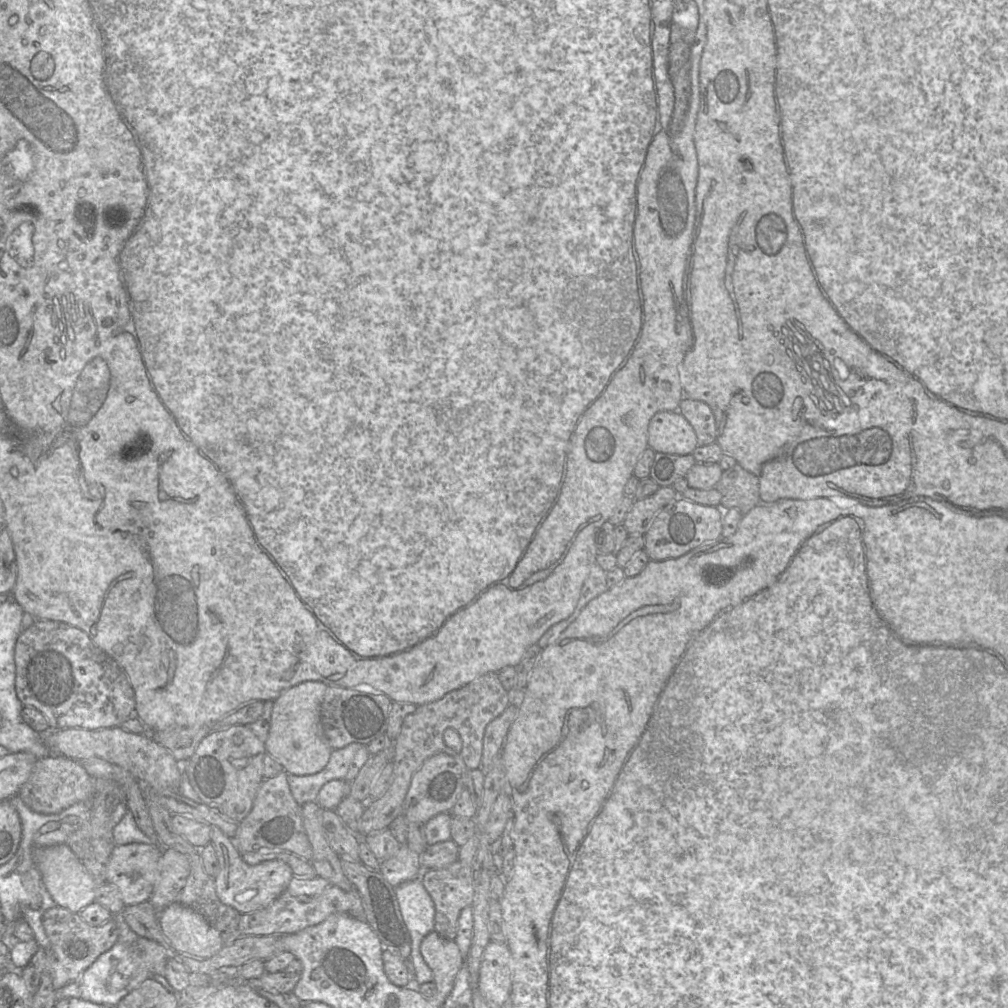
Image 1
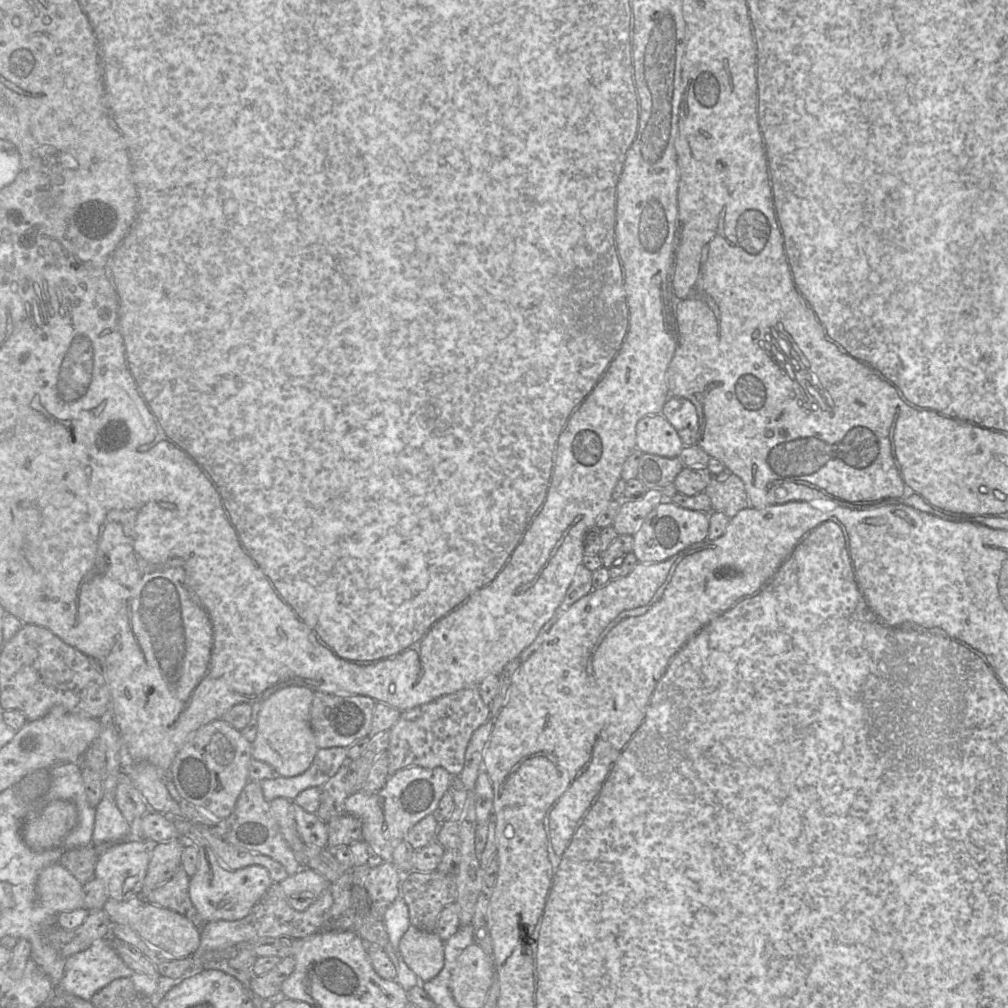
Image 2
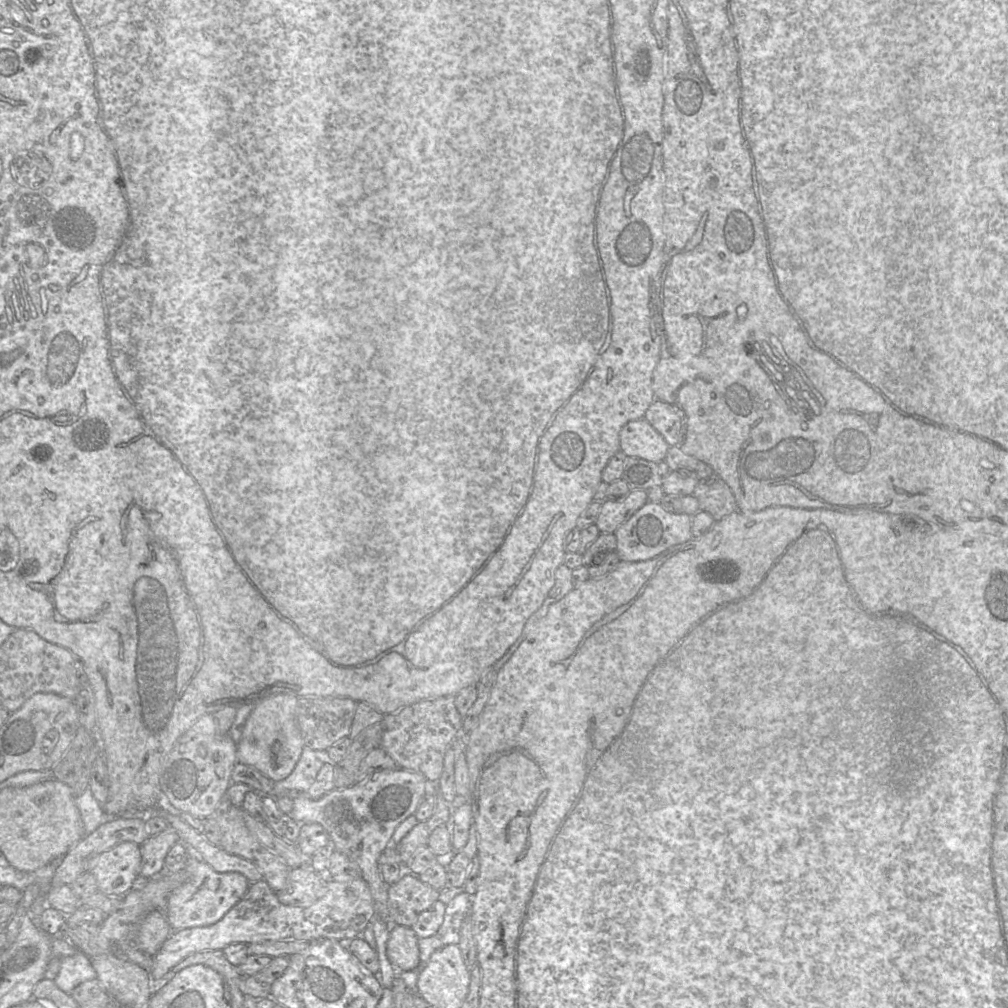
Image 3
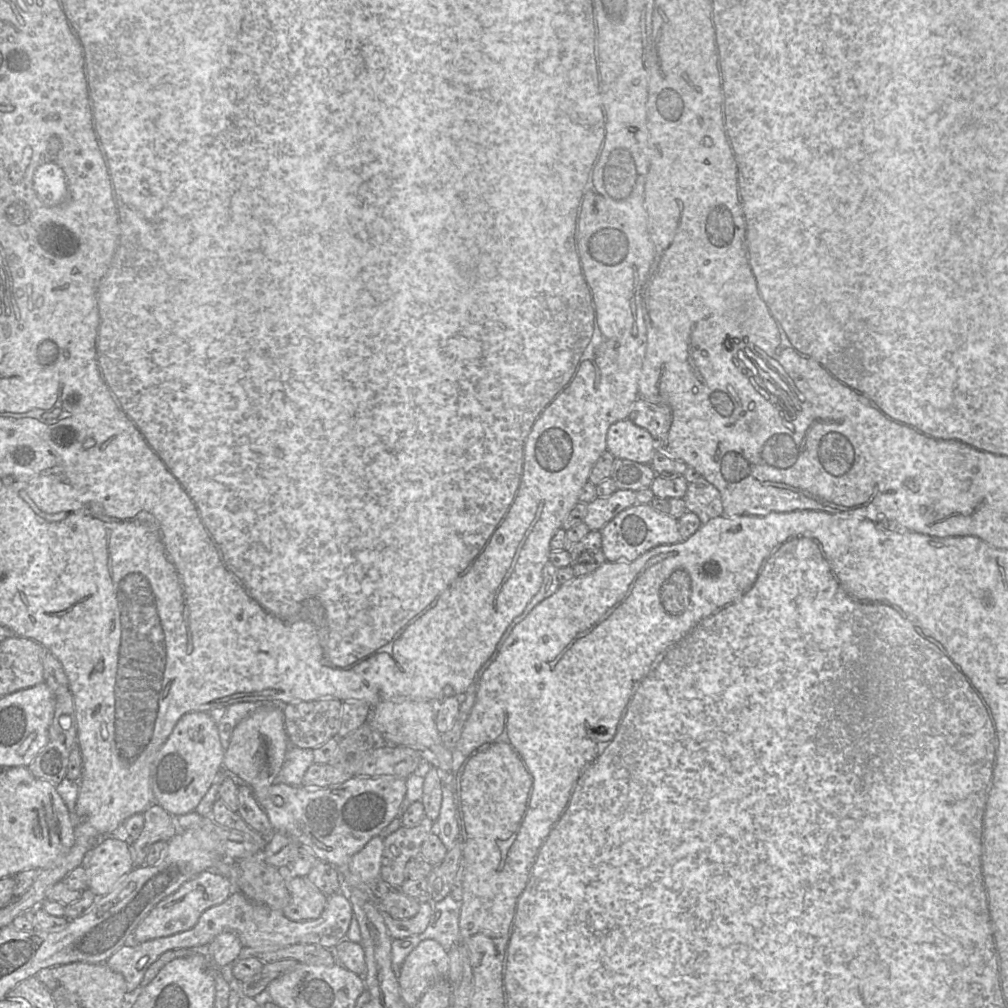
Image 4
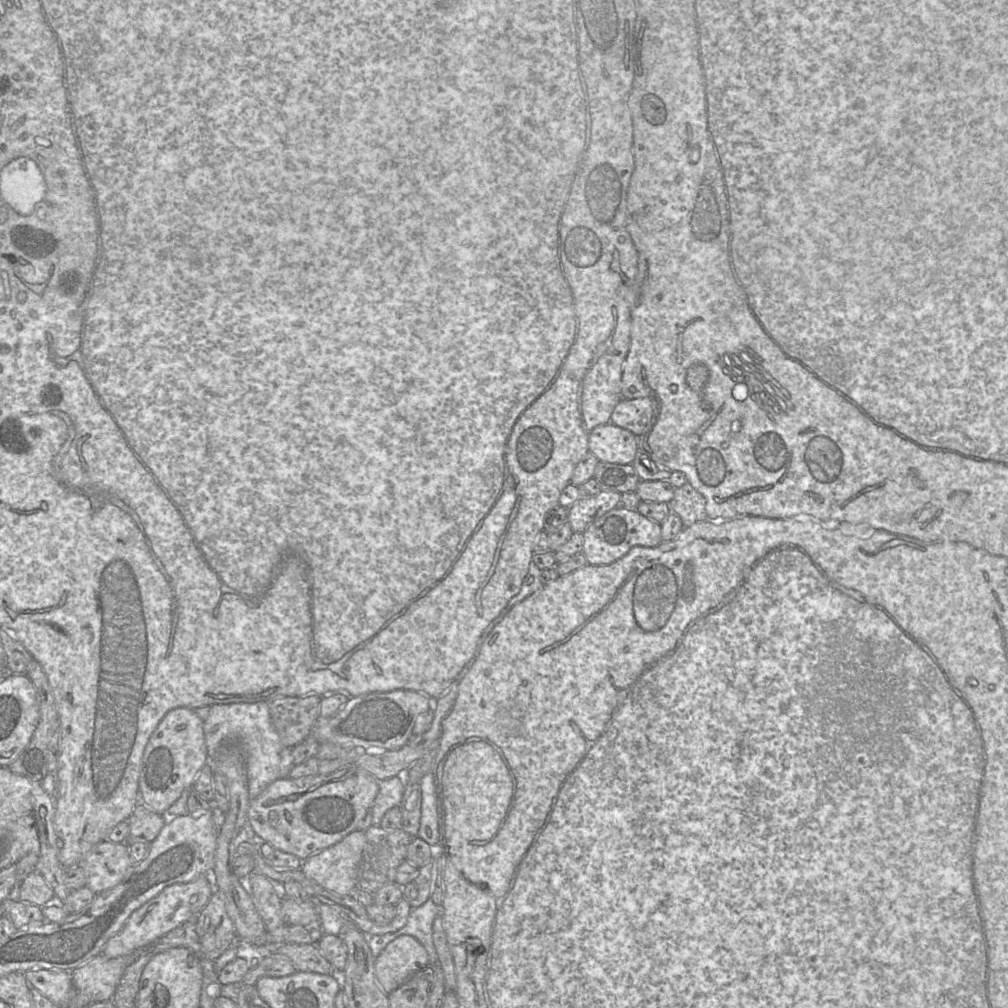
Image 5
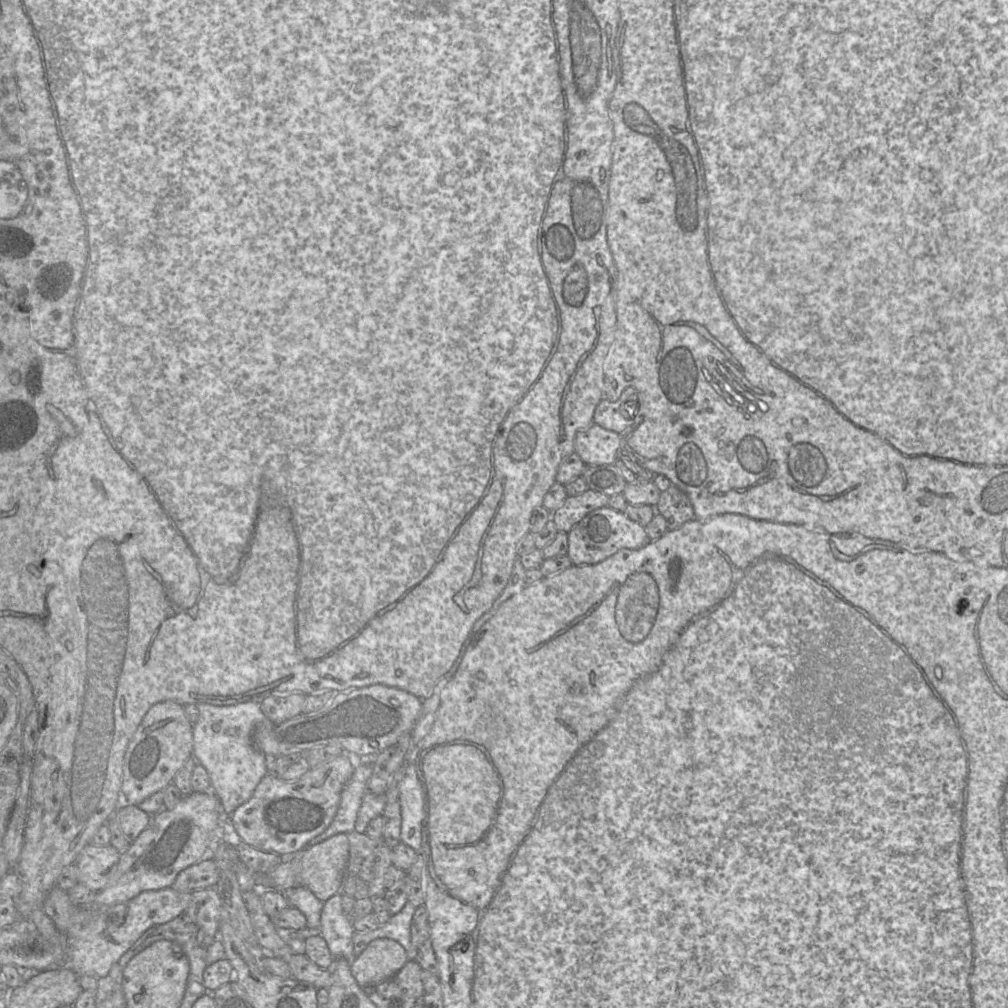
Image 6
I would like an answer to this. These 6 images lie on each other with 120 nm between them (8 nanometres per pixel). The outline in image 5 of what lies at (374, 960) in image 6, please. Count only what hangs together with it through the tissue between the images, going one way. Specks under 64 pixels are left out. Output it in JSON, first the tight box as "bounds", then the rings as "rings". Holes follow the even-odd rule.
{"bounds":[375,935,430,994],"rings":[[[401,935],[376,957],[375,975],[380,987],[389,994],[430,964],[425,947],[416,938]]]}

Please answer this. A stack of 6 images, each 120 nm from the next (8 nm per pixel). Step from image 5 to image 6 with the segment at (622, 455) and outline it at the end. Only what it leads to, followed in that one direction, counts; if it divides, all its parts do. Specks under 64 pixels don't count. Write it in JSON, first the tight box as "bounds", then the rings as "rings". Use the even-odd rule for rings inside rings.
{"bounds":[574,424,620,465],"rings":[[[592,424],[577,433],[574,453],[586,465],[610,465],[619,459],[620,434]]]}

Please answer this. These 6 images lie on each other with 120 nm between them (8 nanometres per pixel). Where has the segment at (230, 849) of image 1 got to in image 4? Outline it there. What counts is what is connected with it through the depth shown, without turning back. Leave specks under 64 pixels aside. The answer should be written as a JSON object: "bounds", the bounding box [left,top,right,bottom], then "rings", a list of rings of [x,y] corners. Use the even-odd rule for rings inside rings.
{"bounds":[127,870,235,945],"rings":[[[212,870],[202,871],[161,900],[134,930],[127,945],[174,935],[193,928],[210,907],[223,903],[235,891],[234,882]]]}

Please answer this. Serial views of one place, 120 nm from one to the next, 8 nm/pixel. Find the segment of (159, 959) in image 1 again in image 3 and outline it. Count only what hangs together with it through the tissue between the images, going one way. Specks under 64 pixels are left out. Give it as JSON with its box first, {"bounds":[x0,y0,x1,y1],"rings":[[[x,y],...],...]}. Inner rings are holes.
{"bounds":[53,951,96,994],"rings":[[[78,951],[71,956],[61,958],[59,973],[53,981],[60,990],[71,994],[73,989],[79,984],[94,980],[96,976],[91,958]]]}

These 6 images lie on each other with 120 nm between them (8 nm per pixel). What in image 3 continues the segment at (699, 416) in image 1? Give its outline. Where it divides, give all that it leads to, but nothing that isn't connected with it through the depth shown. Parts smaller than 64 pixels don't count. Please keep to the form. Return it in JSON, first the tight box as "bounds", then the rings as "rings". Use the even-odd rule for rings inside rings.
{"bounds":[643,399,684,446],"rings":[[[655,399],[643,418],[663,436],[669,446],[679,446],[683,441],[684,420],[675,406]]]}

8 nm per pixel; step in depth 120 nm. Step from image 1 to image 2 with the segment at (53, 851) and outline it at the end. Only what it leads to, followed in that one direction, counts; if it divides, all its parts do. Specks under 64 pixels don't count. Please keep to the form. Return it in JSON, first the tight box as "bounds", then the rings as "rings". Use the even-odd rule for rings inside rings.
{"bounds":[37,862,84,914],"rings":[[[59,862],[42,870],[37,881],[37,894],[46,909],[56,914],[84,906],[83,884]]]}

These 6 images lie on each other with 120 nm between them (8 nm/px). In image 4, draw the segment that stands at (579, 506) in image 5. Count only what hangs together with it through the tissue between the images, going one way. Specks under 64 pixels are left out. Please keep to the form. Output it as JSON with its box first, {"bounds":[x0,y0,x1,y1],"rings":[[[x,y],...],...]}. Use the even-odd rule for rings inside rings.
{"bounds":[583,490,636,531],"rings":[[[616,490],[607,497],[596,497],[587,504],[583,523],[590,531],[599,531],[618,513],[636,503],[636,492],[633,490]]]}

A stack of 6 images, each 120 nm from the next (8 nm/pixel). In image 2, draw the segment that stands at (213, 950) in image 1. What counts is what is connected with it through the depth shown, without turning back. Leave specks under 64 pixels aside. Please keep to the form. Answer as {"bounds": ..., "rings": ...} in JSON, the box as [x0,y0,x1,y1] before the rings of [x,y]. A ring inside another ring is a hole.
{"bounds":[102,897,200,959],"rings":[[[141,897],[125,901],[108,899],[102,909],[112,924],[124,924],[135,930],[141,938],[167,959],[191,957],[200,945],[200,929],[189,919],[167,908],[147,902]]]}

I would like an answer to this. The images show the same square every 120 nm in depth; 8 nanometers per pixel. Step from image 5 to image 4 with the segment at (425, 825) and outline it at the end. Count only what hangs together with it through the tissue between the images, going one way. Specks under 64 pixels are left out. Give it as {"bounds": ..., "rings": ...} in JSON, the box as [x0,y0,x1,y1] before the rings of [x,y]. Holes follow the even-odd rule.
{"bounds":[432,771,458,849],"rings":[[[437,771],[443,783],[443,799],[439,815],[434,822],[432,833],[437,835],[447,849],[456,844],[458,832],[453,794],[453,781],[450,772]]]}

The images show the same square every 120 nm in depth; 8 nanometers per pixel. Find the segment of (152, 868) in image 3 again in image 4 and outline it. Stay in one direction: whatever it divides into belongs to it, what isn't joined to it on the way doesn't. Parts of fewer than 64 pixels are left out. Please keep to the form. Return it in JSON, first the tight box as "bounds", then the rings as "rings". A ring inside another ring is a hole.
{"bounds":[129,803,180,867],"rings":[[[156,803],[150,805],[142,814],[144,827],[134,841],[129,841],[135,867],[146,865],[148,846],[159,841],[168,841],[180,831],[175,817]]]}

